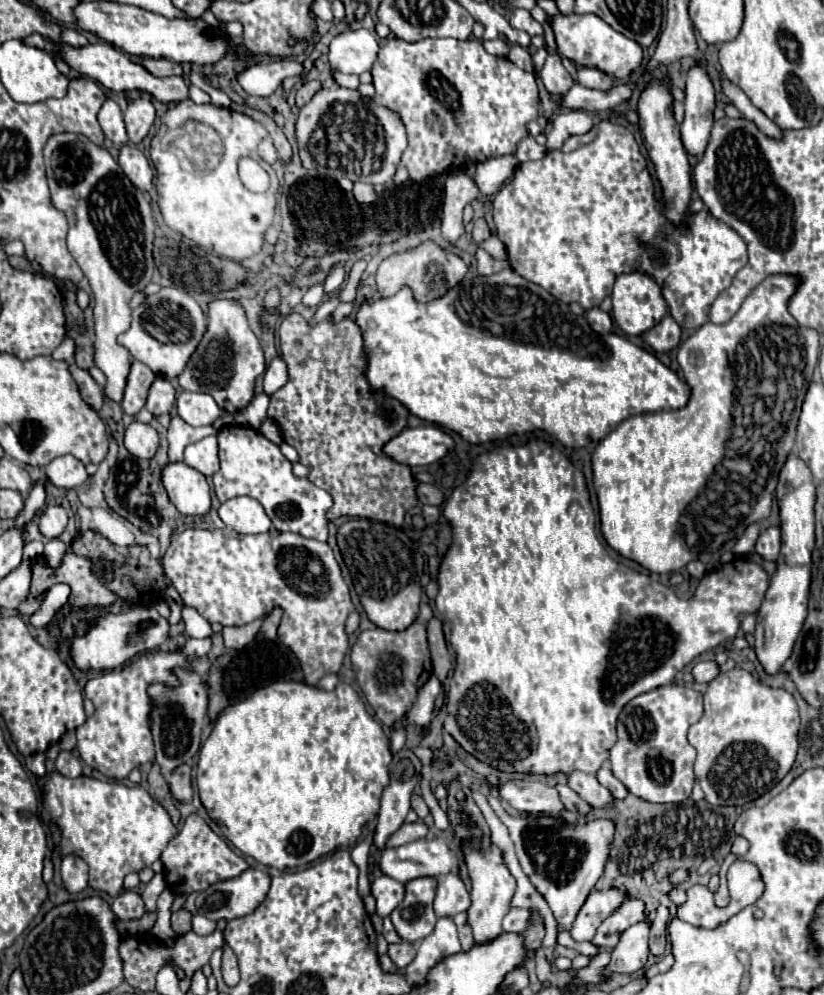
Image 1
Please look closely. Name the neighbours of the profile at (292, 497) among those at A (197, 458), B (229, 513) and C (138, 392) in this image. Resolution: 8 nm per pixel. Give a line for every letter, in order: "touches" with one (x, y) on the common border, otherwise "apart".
A: touches (218, 457)
B: touches (255, 500)
C: apart

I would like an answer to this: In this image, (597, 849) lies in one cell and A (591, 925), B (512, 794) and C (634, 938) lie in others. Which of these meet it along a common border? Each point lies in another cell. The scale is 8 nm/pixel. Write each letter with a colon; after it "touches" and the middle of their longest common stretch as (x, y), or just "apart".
A: touches (579, 909)
B: touches (542, 814)
C: apart

